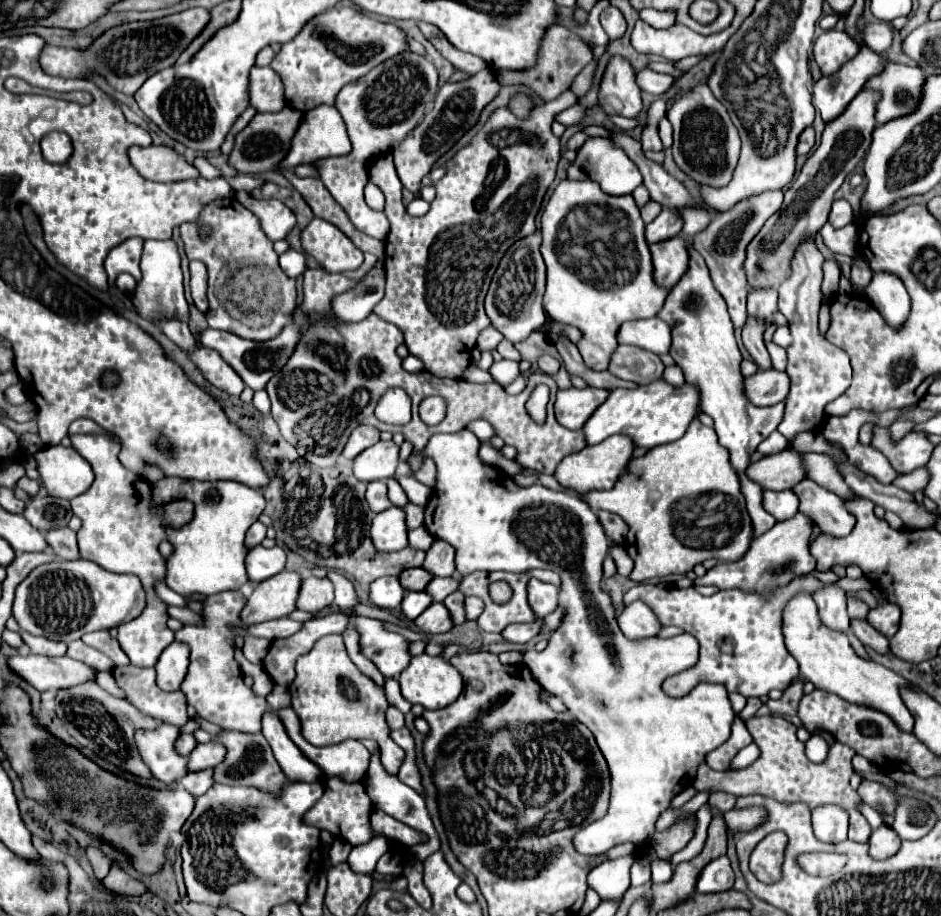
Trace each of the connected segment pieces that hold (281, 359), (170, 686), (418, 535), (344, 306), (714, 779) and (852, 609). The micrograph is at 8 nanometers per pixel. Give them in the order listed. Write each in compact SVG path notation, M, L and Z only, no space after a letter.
M290 323L290 325L284 327L284 331L282 331L278 337L274 337L274 339L270 339L270 341L264 341L264 343L240 339L240 337L228 333L228 331L218 331L218 329L204 329L204 331L200 331L198 339L200 339L200 343L202 343L204 347L218 351L218 353L222 355L222 359L240 375L240 379L242 379L250 389L258 391L258 389L264 389L264 387L266 387L266 383L284 367L284 363L286 363L288 357L292 355L294 345L296 345L296 341L298 341L298 331L296 331L296 329L298 329L298 327L296 327L294 323Z
M170 643L170 647L162 651L156 663L158 685L164 691L180 689L186 669L188 669L188 647L184 647L184 643Z
M420 526L409 531L408 542L411 547L426 552L434 542L434 537L428 533L425 526Z
M378 261L356 289L338 295L332 301L332 311L340 321L362 321L368 313L372 313L372 309L378 305L382 297L384 297L384 267L382 261Z
M780 715L752 717L746 721L746 725L754 737L754 743L760 747L760 757L746 769L736 769L726 773L700 765L693 783L697 791L711 793L722 791L736 797L764 795L780 803L806 803L810 809L816 809L818 805L828 805L828 803L838 805L838 807L844 807L844 811L848 811L848 839L858 843L866 843L870 839L870 825L858 809L862 799L850 787L850 777L854 775L854 767L852 767L854 751L850 747L842 743L834 743L824 763L812 763L804 755L804 743L798 741L796 737L796 725L792 725L784 717Z
M848 599L848 615L850 615L850 619L864 619L868 611L870 611L870 609L868 609L862 601Z

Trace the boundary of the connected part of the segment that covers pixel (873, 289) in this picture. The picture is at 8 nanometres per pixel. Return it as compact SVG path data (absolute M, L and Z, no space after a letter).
M874 273L872 283L866 287L866 295L892 329L898 329L906 323L910 315L910 297L896 275Z

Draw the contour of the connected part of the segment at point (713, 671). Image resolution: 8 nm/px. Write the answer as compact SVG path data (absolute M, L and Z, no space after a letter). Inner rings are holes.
M808 575L802 579L794 579L790 585L782 587L774 595L760 593L744 593L744 591L718 591L710 597L696 593L690 589L660 589L656 585L636 585L624 595L624 603L630 599L640 599L652 607L654 615L662 625L674 625L694 635L700 643L700 659L694 667L668 677L662 687L664 693L672 697L684 697L698 683L720 683L728 689L728 693L740 693L744 697L762 697L770 689L784 691L798 677L798 663L790 655L784 645L782 633L782 611L788 601L802 593L816 593L822 585L820 579Z

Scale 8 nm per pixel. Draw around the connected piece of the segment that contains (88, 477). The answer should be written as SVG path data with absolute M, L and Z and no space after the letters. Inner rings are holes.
M52 445L32 453L32 457L48 495L72 499L84 493L94 481L90 463L84 461L72 447Z

